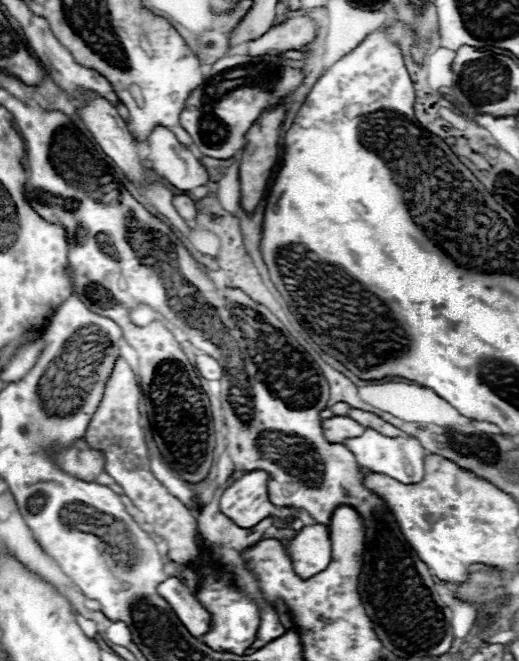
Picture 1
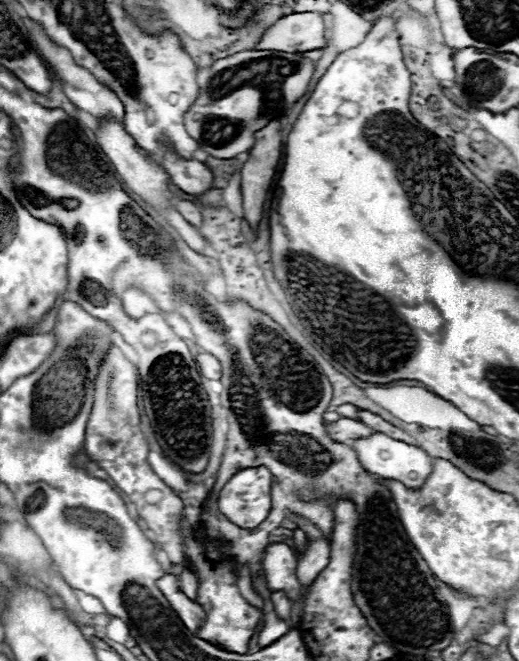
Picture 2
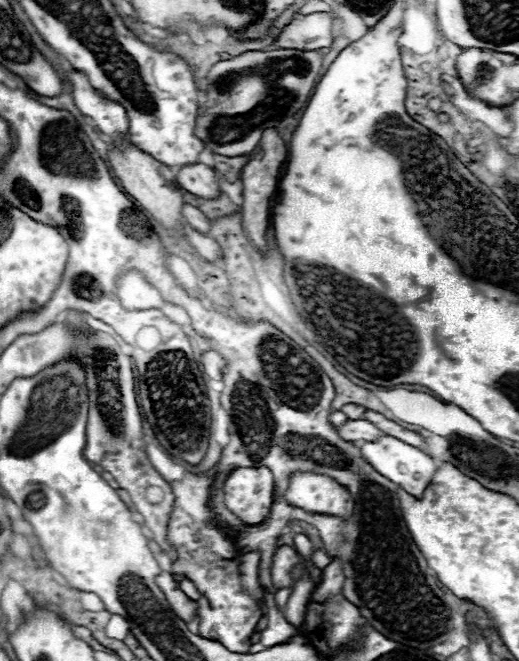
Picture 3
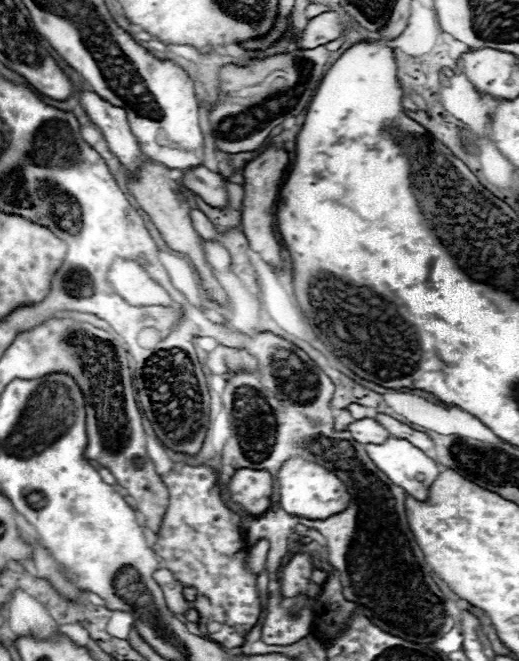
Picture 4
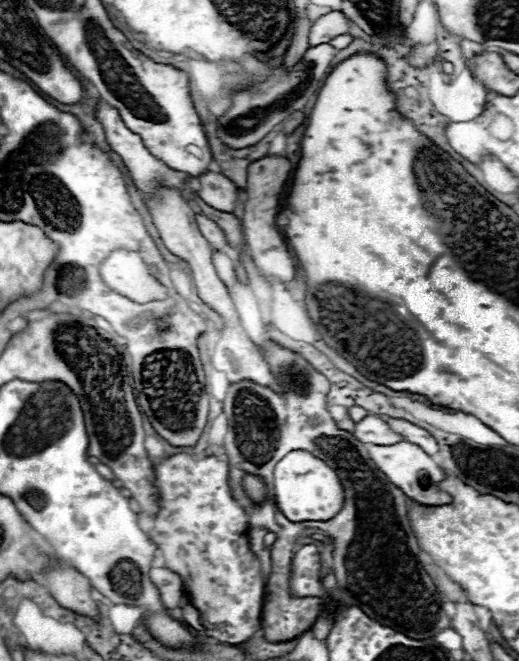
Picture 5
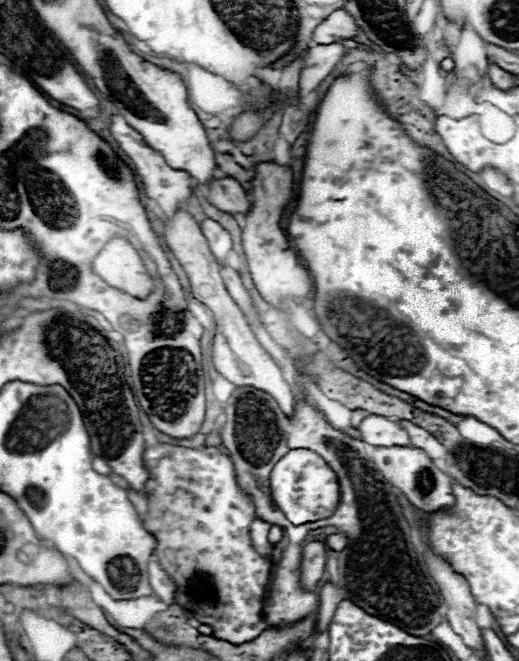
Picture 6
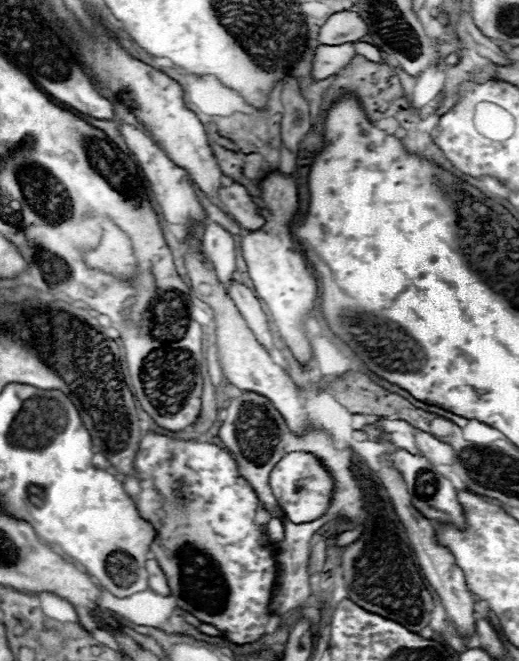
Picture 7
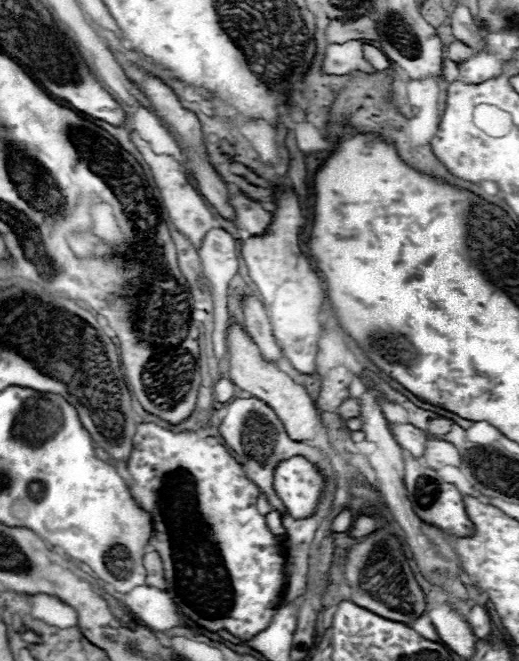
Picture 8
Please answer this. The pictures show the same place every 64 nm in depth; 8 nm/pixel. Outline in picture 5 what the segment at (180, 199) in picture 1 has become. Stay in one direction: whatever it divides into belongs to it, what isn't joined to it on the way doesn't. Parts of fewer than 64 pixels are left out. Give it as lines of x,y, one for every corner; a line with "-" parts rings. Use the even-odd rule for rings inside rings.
198,214
196,216
196,222
198,222
198,228
202,232
202,236
212,244
214,250
224,250
228,246
228,240
226,240
226,234
222,232
222,228
212,222
210,218
206,218
204,214

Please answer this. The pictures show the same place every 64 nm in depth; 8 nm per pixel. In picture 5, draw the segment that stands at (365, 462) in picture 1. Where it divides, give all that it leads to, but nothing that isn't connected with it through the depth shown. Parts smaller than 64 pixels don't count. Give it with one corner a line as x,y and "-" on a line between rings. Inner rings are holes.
398,442
390,446
370,446
370,456
374,464
388,476
388,480
392,480
392,484
396,484
396,488
400,488
410,500
424,506
440,506
452,502
452,498
440,490
440,482
446,478
444,470
440,470
434,460
416,444

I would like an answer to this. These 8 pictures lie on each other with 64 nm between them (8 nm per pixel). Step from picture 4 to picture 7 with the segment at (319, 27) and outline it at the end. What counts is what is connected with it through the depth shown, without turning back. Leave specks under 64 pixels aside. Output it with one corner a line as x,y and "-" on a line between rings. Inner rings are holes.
336,12
320,28
320,42
322,44
358,42
366,34
368,34
368,26
364,24
364,20
360,20
358,14
354,14
354,12

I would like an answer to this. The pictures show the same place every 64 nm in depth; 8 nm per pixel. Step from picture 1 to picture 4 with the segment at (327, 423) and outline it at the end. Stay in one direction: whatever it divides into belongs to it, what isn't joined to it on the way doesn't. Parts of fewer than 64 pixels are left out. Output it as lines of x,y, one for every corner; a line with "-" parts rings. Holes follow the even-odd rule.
362,418
362,420
352,422
348,426
348,432
360,444
382,444
384,440
388,440
392,436
382,424
376,424
376,420
372,420
372,418

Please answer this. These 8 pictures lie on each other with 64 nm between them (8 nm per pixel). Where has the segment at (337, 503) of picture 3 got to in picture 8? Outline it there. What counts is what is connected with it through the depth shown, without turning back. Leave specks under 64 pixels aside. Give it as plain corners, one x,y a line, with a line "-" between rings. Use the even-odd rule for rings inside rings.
302,456
282,462
274,472
274,490
294,518
310,516
316,510
324,480

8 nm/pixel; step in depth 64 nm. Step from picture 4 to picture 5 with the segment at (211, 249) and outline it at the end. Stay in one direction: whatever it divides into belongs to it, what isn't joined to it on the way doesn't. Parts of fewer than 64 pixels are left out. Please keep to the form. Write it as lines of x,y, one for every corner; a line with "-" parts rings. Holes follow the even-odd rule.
214,252
214,266
216,266
216,272
226,286
236,284
236,272
234,272
232,260
224,252

